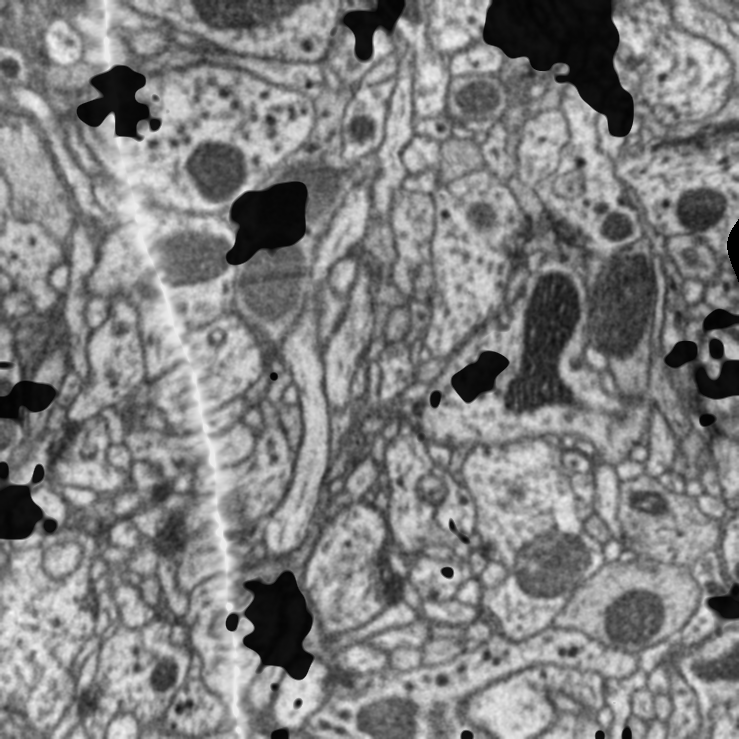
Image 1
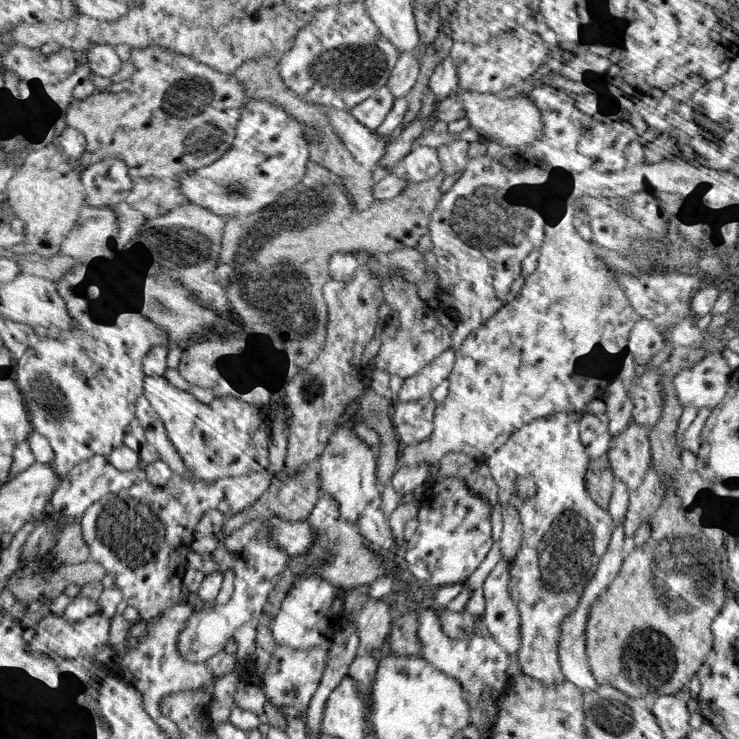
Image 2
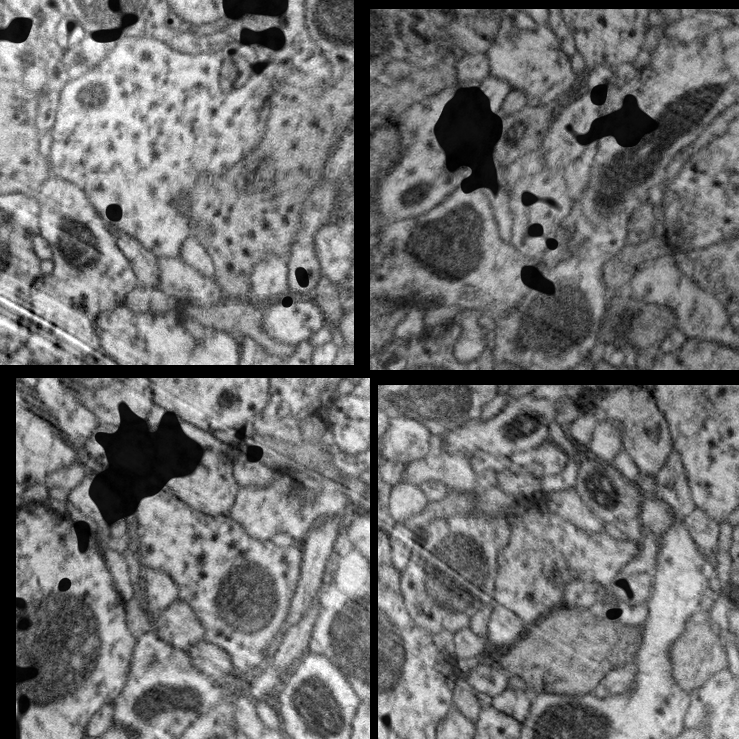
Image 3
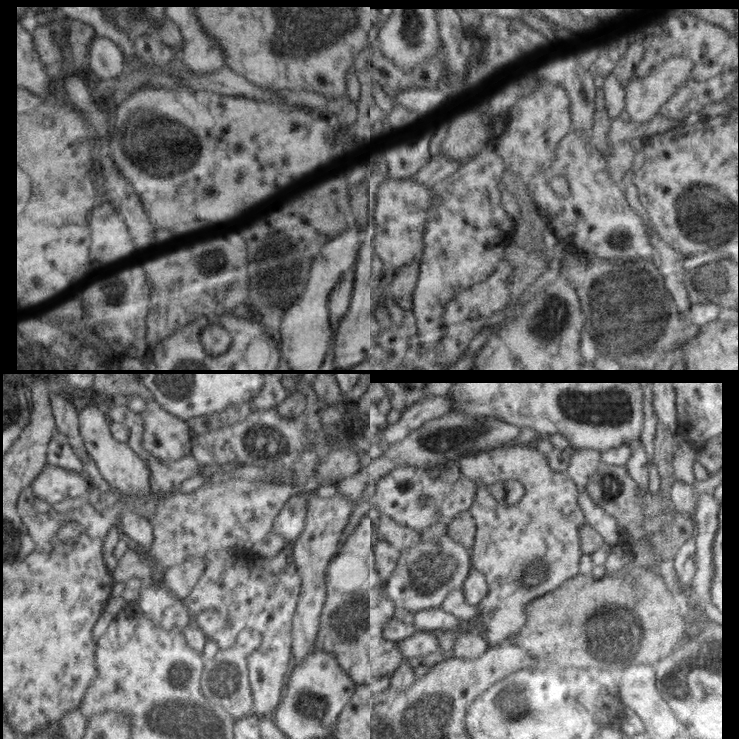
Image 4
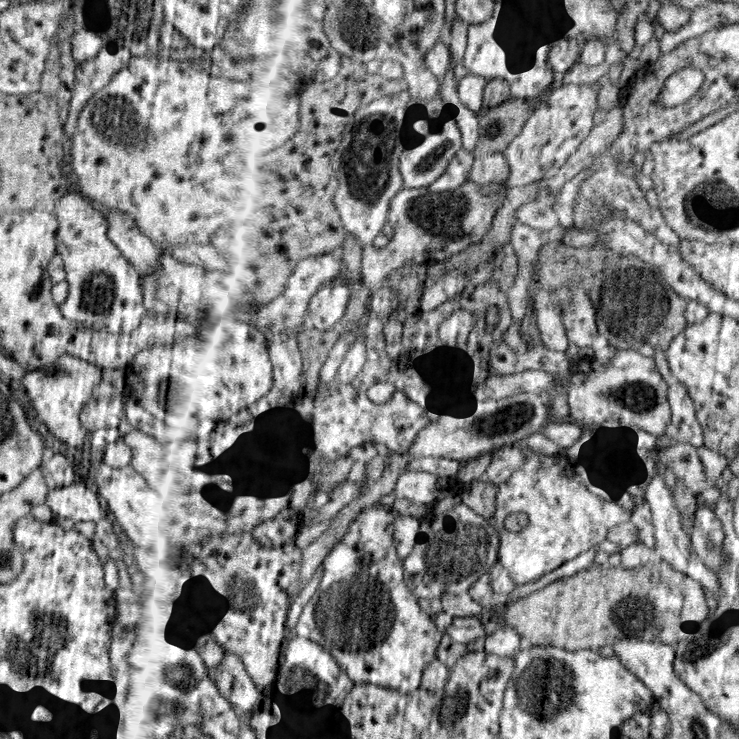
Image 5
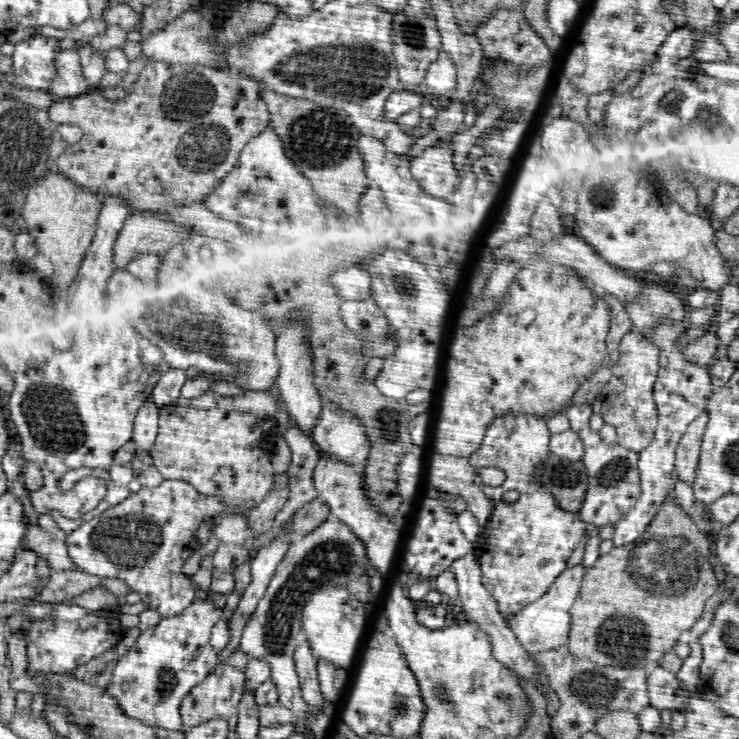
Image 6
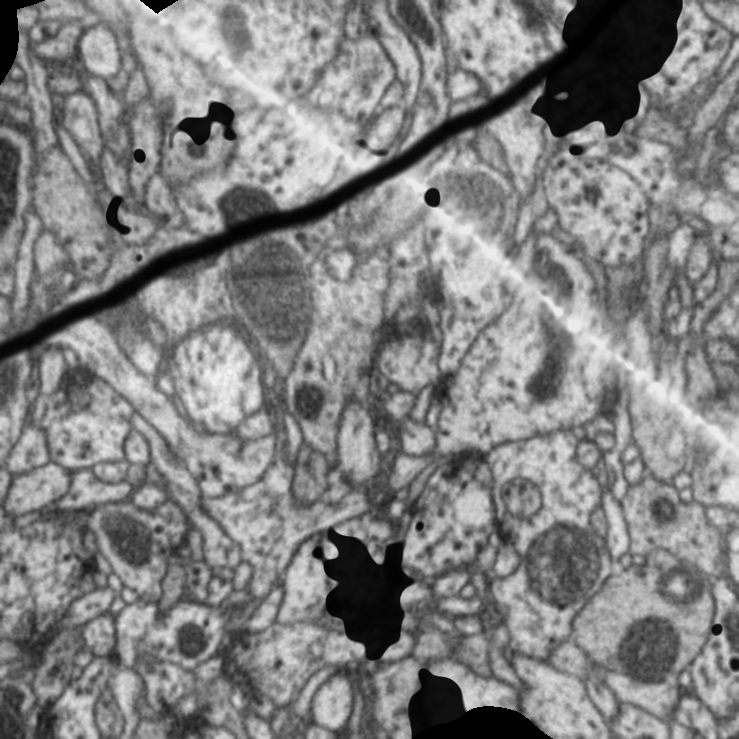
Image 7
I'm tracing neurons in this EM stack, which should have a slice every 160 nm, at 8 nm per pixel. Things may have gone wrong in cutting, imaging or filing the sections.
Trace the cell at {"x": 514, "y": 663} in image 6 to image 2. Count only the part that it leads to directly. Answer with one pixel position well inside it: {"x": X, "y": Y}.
{"x": 502, "y": 618}

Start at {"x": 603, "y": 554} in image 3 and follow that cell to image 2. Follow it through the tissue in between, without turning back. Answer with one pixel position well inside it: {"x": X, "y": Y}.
{"x": 564, "y": 532}

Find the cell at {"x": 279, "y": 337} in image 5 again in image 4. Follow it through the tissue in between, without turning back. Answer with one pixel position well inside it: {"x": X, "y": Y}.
{"x": 275, "y": 392}

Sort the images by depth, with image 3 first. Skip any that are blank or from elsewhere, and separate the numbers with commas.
3, 5, 4, 1, 7, 2, 6

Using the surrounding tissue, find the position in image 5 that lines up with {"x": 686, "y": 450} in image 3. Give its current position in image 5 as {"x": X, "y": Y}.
{"x": 696, "y": 409}

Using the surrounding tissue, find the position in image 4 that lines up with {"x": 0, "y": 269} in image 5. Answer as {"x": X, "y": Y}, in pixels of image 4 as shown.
{"x": 26, "y": 284}

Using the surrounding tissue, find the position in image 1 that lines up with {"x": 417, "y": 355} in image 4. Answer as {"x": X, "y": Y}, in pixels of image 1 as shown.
{"x": 424, "y": 352}

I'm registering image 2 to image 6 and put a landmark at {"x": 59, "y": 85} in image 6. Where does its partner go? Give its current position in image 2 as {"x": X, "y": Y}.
{"x": 64, "y": 88}

